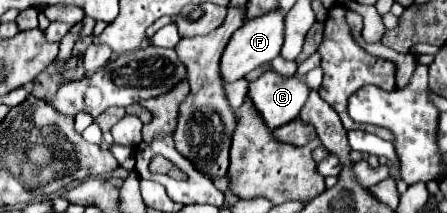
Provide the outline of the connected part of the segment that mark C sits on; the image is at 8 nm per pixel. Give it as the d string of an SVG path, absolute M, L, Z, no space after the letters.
M273 69L249 85L249 97L271 129L297 119L309 93L309 85L299 75L285 77Z

